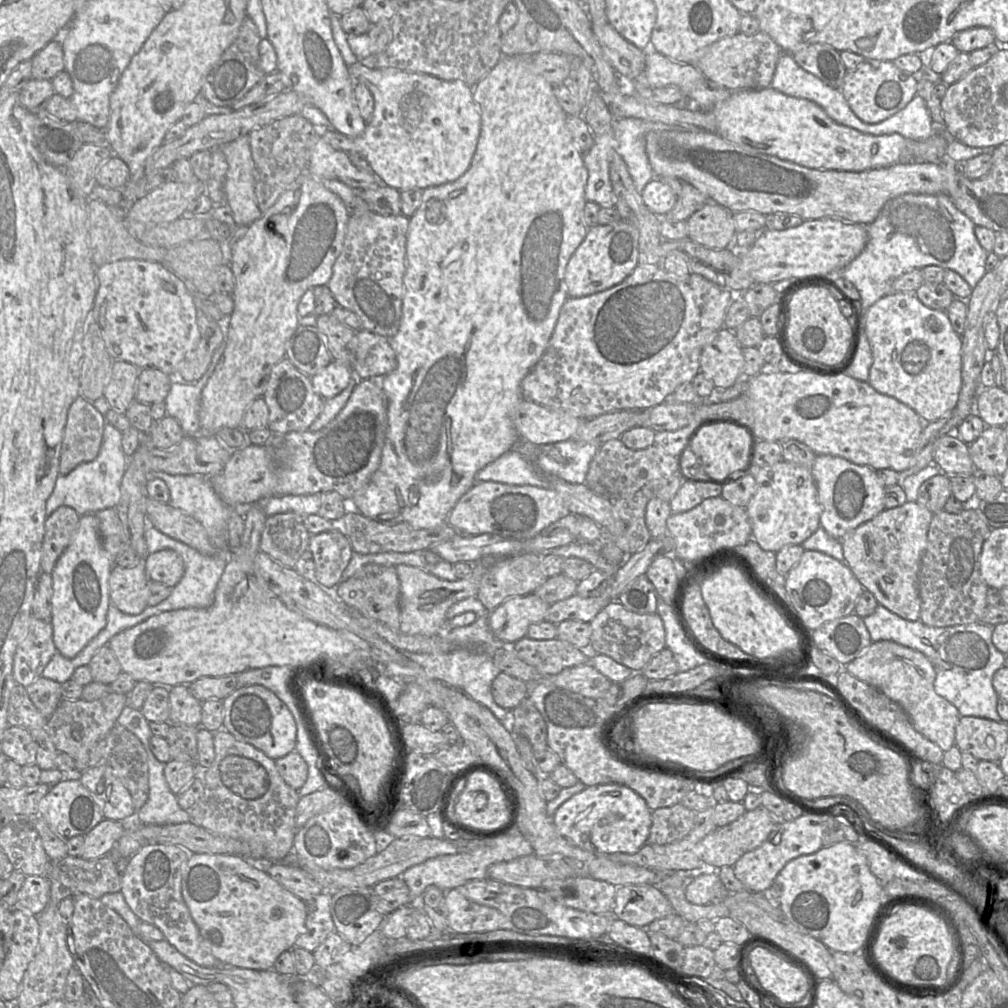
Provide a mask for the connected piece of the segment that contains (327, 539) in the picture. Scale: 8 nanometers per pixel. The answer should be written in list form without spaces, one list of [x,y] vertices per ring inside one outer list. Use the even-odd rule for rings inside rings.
[[[342,529],[311,535],[308,551],[313,554],[315,563],[315,582],[326,589],[336,589],[341,582],[353,550]]]

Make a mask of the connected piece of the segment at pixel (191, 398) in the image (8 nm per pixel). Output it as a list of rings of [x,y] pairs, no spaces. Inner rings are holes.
[[[203,374],[193,385],[172,383],[164,400],[166,414],[174,417],[186,436],[202,433],[198,418],[201,392],[211,374]]]

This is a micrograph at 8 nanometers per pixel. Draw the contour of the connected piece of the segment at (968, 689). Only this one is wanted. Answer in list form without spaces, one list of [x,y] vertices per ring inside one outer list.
[[[879,603],[875,611],[863,618],[863,621],[869,631],[872,642],[881,640],[893,641],[923,653],[930,660],[936,672],[935,692],[954,705],[961,717],[972,716],[1002,722],[997,712],[998,695],[993,688],[992,679],[995,672],[1005,665],[1006,654],[1003,654],[994,646],[992,642],[993,629],[990,625],[978,622],[947,627],[932,627],[920,620],[909,621],[903,619]]]

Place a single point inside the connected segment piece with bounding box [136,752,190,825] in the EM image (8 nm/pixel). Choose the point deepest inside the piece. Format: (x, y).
(161, 807)

